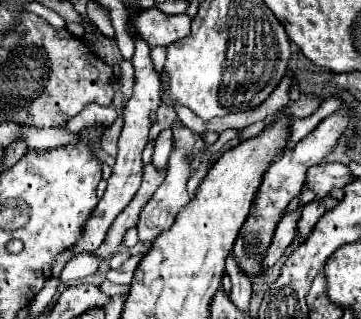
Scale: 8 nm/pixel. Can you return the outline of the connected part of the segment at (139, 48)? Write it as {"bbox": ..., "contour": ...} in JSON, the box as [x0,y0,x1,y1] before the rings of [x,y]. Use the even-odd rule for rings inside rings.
{"bbox":[51,34,161,278],"contour":[[[133,34],[133,40],[135,40],[135,56],[133,56],[133,68],[135,68],[135,86],[133,86],[133,96],[131,100],[127,102],[125,106],[125,124],[123,124],[123,130],[121,130],[121,136],[119,136],[119,144],[117,144],[117,158],[115,158],[115,166],[113,166],[113,174],[111,178],[107,180],[107,190],[103,194],[103,198],[99,200],[99,204],[95,206],[93,214],[89,216],[89,220],[85,222],[85,228],[81,232],[81,238],[77,240],[77,246],[73,246],[73,250],[65,250],[65,254],[57,254],[57,262],[53,262],[53,270],[51,270],[51,276],[53,278],[59,278],[61,270],[65,268],[65,264],[73,258],[73,256],[79,256],[79,254],[89,254],[89,252],[95,252],[101,242],[105,240],[107,236],[107,230],[109,226],[113,224],[113,220],[121,214],[121,210],[125,210],[125,206],[133,200],[135,192],[139,190],[139,184],[141,184],[141,176],[143,176],[143,162],[141,162],[141,152],[143,148],[147,146],[147,134],[149,134],[149,128],[151,128],[151,122],[149,122],[149,114],[155,112],[159,108],[159,96],[161,96],[161,82],[159,82],[159,74],[153,70],[153,64],[151,64],[151,58],[149,58],[149,44],[145,44],[141,38],[137,38]]]}

